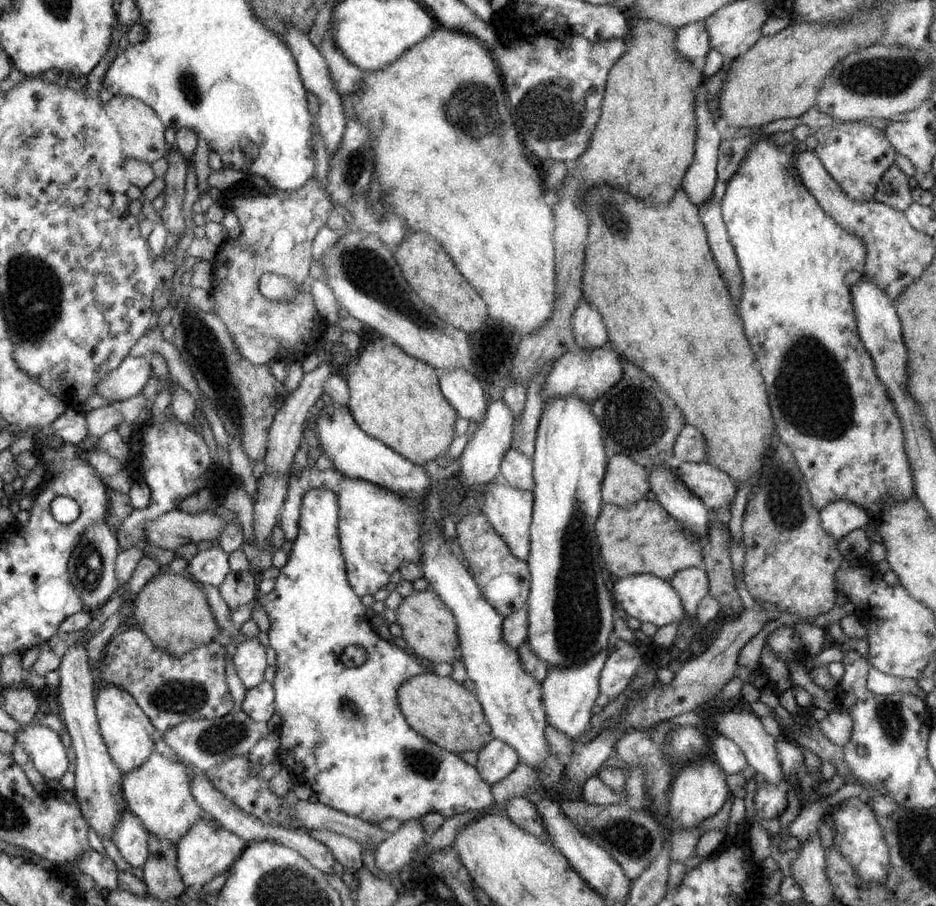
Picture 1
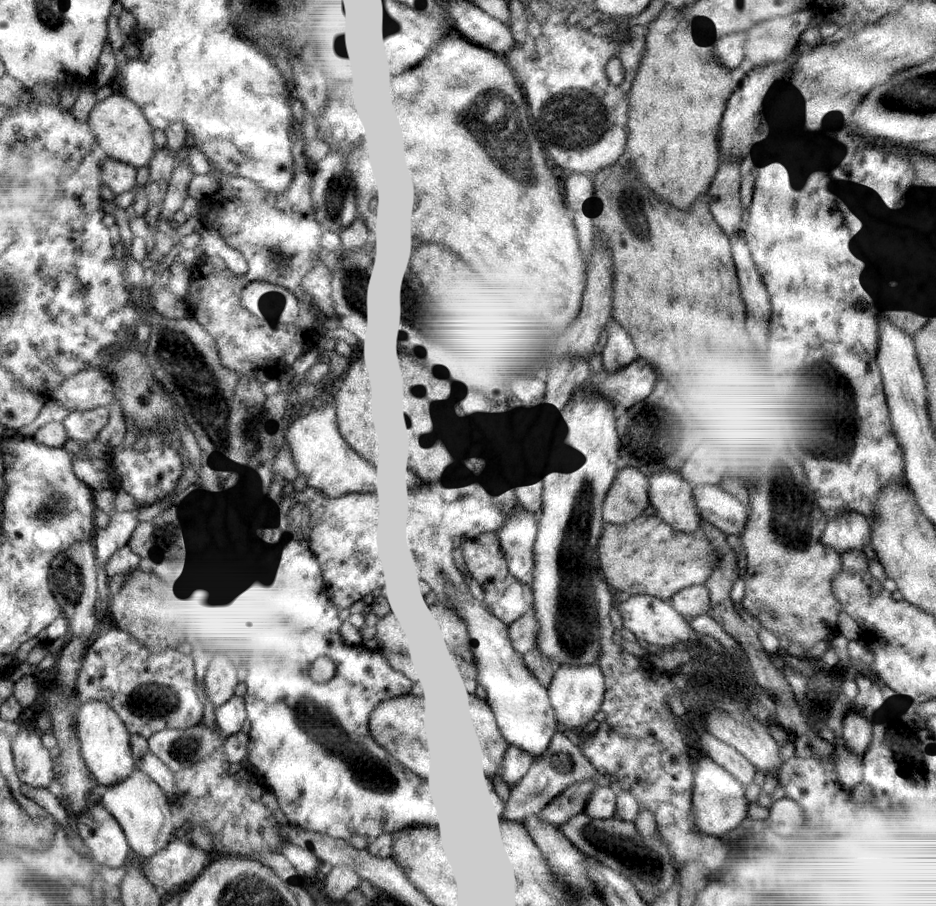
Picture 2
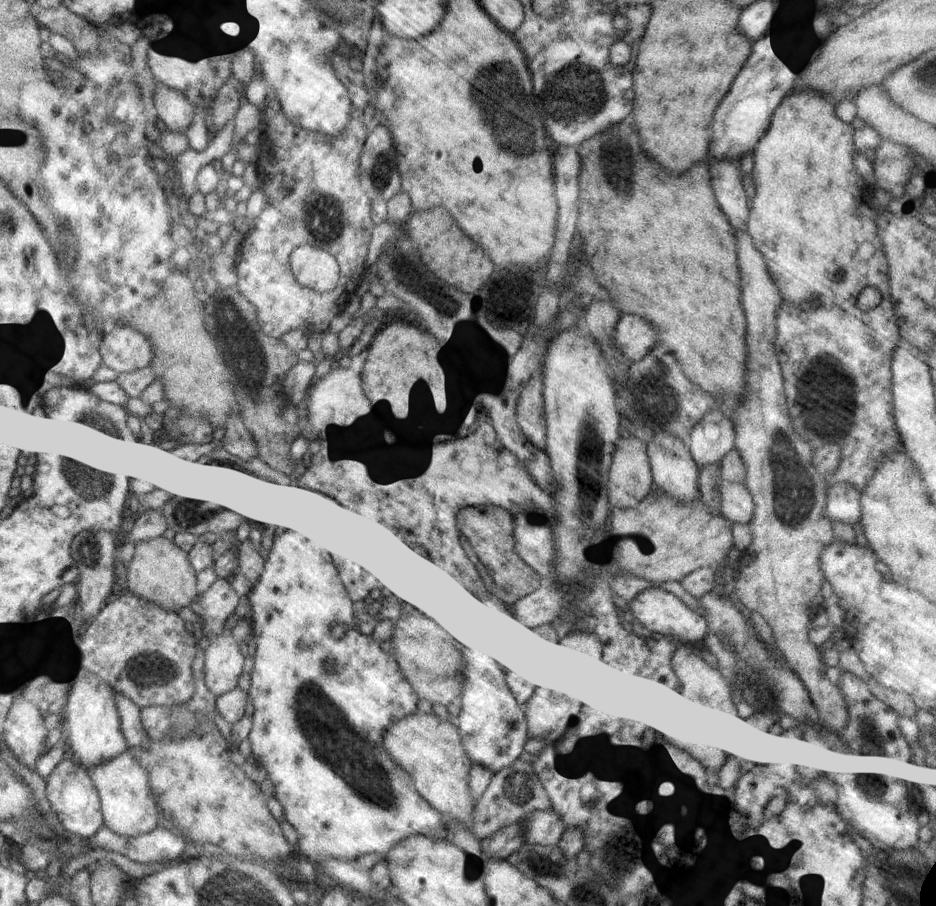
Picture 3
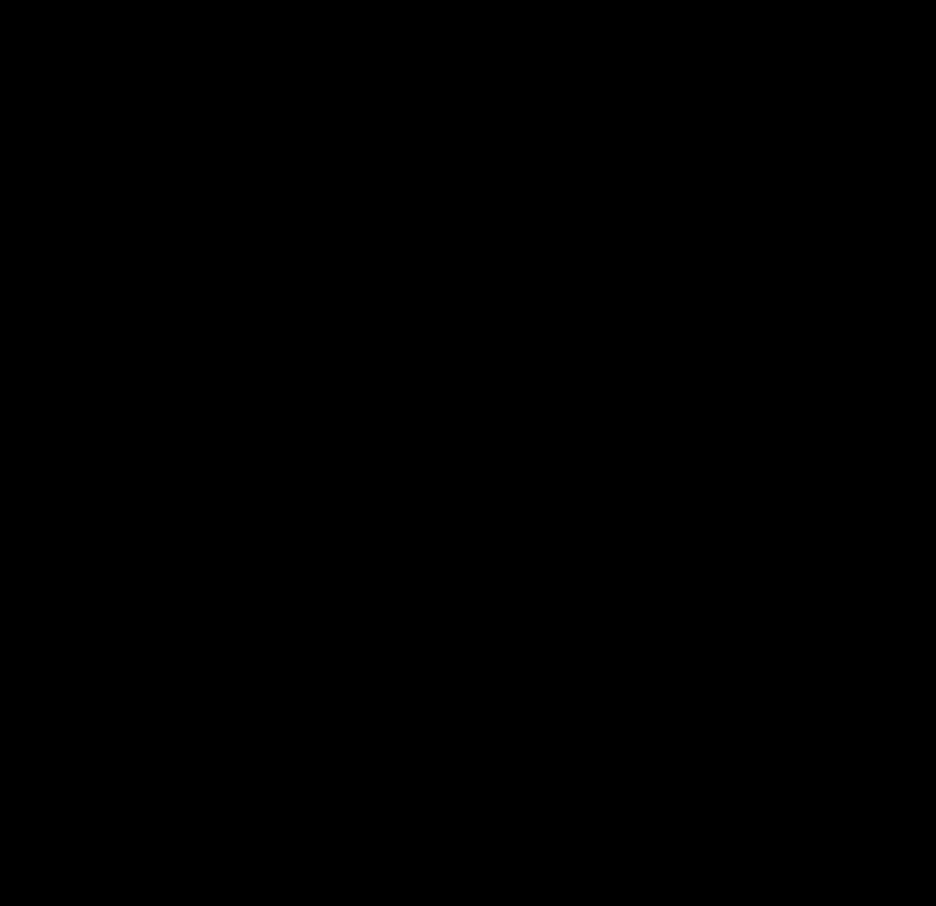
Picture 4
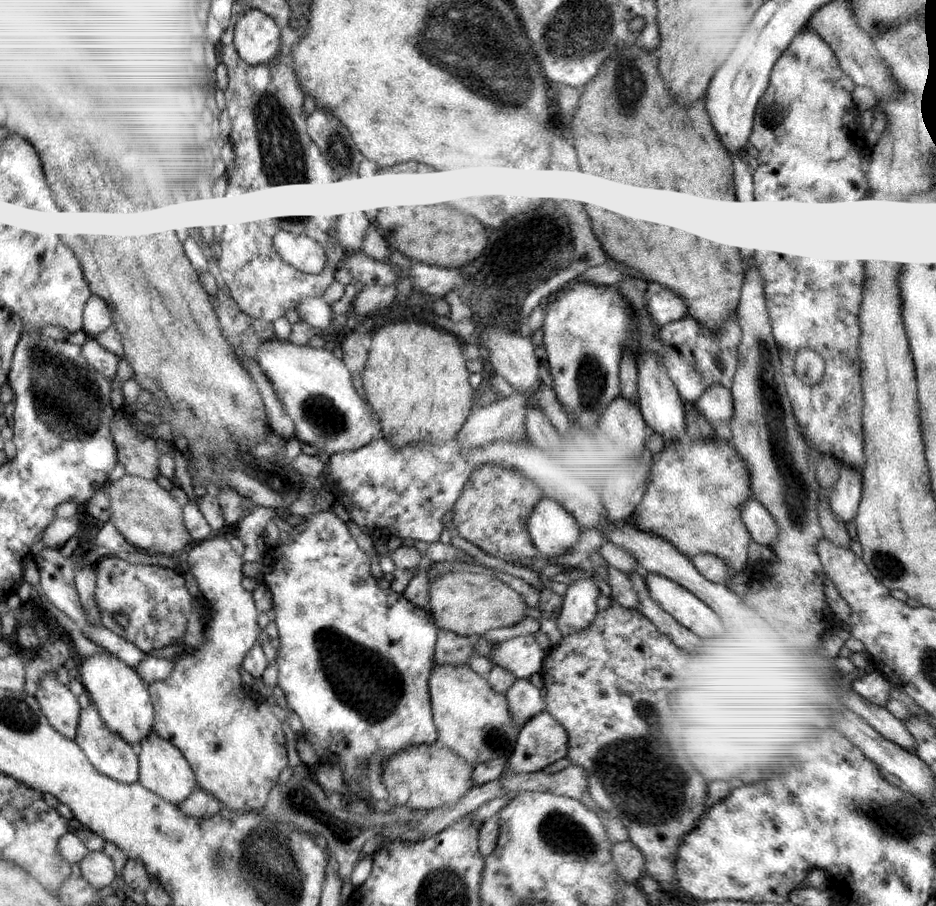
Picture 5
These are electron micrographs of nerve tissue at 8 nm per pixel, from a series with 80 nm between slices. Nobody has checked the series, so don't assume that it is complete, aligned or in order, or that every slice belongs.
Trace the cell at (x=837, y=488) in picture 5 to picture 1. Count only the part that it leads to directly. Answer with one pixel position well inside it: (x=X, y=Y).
(x=839, y=518)

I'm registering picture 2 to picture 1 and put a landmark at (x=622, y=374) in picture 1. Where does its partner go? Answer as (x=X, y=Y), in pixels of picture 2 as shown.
(x=646, y=389)

